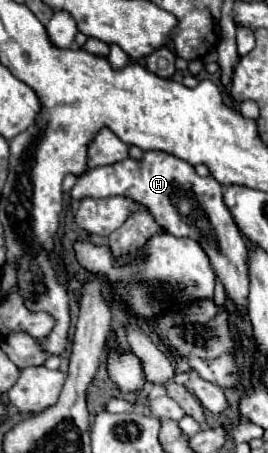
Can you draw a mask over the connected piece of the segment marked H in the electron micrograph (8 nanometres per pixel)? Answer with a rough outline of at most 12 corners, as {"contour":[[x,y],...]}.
{"contour":[[164,151],[80,175],[70,195],[126,195],[202,245],[238,317],[248,245],[222,185]]}

